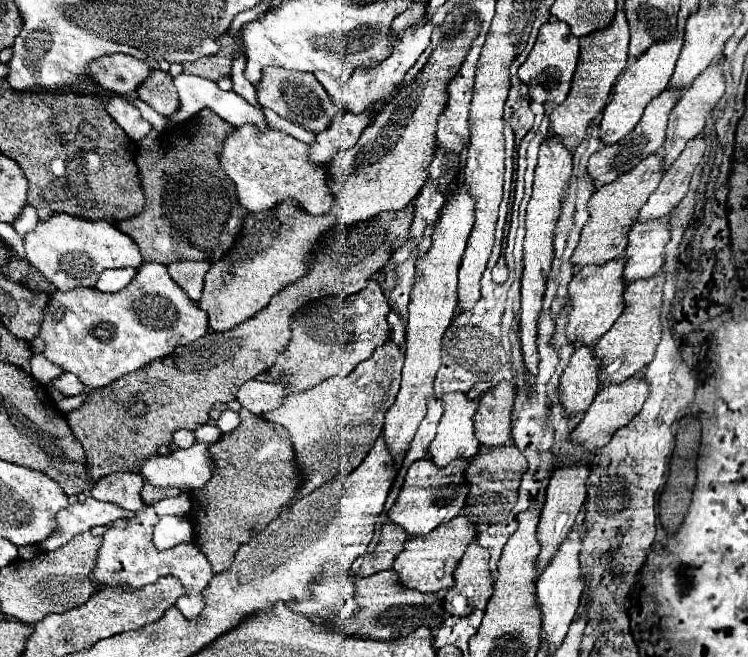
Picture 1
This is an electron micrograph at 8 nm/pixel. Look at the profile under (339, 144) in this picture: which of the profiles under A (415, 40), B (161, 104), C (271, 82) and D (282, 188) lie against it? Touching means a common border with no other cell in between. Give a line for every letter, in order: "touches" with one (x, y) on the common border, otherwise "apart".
A: touches (358, 113)
B: apart
C: touches (330, 123)
D: touches (313, 159)

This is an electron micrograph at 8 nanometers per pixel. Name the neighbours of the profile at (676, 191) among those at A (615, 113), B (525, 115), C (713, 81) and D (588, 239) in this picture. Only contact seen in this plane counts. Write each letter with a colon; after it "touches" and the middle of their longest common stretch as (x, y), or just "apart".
A: apart
B: apart
C: touches (683, 149)
D: touches (651, 194)

